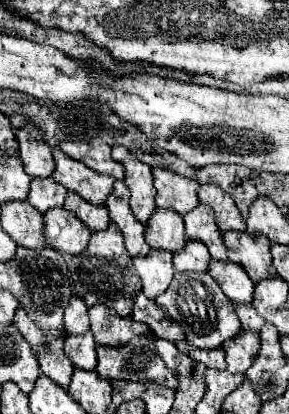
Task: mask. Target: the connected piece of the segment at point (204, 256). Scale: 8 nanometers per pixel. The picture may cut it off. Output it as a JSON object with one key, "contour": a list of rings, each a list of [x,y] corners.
{"contour":[[[188,240],[184,250],[174,254],[174,268],[178,272],[208,272],[210,264],[210,252],[206,250],[206,244]]]}

